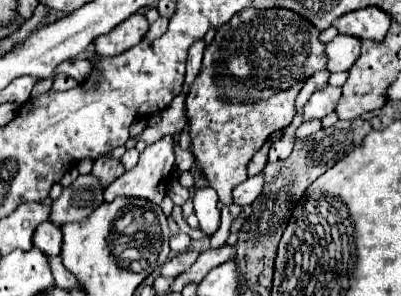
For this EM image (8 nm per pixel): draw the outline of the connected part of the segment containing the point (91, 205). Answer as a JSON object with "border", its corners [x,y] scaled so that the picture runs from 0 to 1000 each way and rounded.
{"border":[[[197,591],[172,632],[157,639],[127,693],[127,747],[137,760],[202,747],[257,686],[257,625],[237,591]]]}

